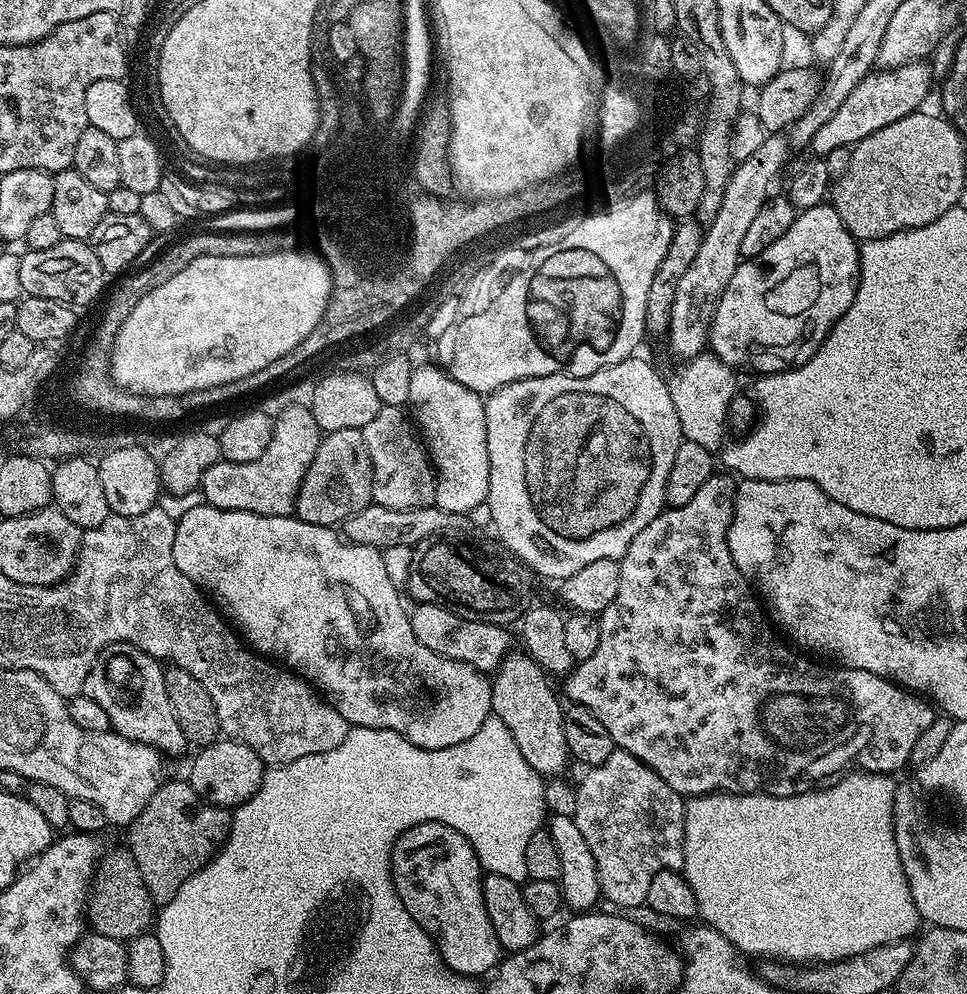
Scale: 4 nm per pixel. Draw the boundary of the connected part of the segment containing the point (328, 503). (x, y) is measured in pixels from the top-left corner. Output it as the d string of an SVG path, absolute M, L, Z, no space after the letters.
M359 428L329 432L316 447L310 466L296 496L295 517L323 528L340 526L358 510L372 503L372 466Z

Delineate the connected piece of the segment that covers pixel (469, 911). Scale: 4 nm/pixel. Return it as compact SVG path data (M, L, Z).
M428 820L402 833L392 848L392 885L410 918L414 918L414 922L418 922L418 926L435 940L444 963L460 976L480 978L483 972L491 973L499 965L502 949L486 914L480 860L470 841L458 834L458 830Z

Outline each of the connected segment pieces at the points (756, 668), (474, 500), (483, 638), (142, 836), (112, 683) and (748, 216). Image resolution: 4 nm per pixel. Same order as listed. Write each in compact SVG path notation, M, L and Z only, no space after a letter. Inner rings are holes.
M714 474L714 475L713 475L713 476L711 476L711 477L710 477L710 478L706 478L706 482L702 482L702 486L701 486L701 487L700 487L700 489L699 489L699 490L698 490L698 494L694 494L694 498L690 498L690 502L686 502L686 506L678 506L678 507L677 507L677 508L670 508L670 507L665 507L665 508L664 508L664 509L663 509L663 511L664 511L664 512L660 512L660 513L658 513L658 514L657 514L657 516L656 516L656 517L654 517L654 518L653 518L653 520L652 520L652 521L650 521L650 522L649 522L649 524L648 524L648 525L646 525L646 526L645 526L645 528L644 528L644 529L642 529L642 530L641 530L641 532L640 532L640 533L638 533L638 534L637 534L637 536L636 536L636 537L634 537L634 538L633 538L633 540L632 540L632 541L630 541L630 542L629 542L629 544L628 544L628 549L626 549L626 550L625 550L625 552L624 552L624 557L622 557L622 558L621 558L621 557L619 557L619 560L618 560L618 563L619 563L619 565L620 565L620 577L619 577L619 578L618 578L618 594L617 594L617 595L616 595L616 596L615 596L615 598L614 598L614 602L610 602L610 606L606 606L606 610L605 610L605 611L604 611L604 612L601 612L601 613L599 613L599 617L600 617L600 629L601 629L601 630L602 630L602 639L600 639L600 641L598 641L598 650L594 650L594 654L593 654L593 655L592 655L592 656L591 656L591 657L590 657L590 658L586 658L586 659L585 659L585 660L582 660L582 661L579 661L579 663L577 663L577 664L576 664L576 665L575 665L575 667L573 667L573 669L572 669L572 671L571 671L571 672L569 672L569 673L567 673L567 675L565 675L565 676L564 676L564 677L563 677L563 680L564 680L564 692L565 692L565 693L564 693L564 692L563 692L563 695L564 695L564 696L565 696L565 697L567 697L567 696L566 696L566 695L568 695L568 696L569 696L569 698L570 698L570 699L569 699L569 701L571 701L571 703L572 703L572 704L580 704L580 705L581 705L581 706L582 706L582 707L584 707L584 708L585 708L585 709L586 709L586 710L590 710L590 714L594 714L594 718L598 718L598 722L602 722L602 726L606 726L606 730L607 730L607 731L608 731L608 732L609 732L609 733L610 733L610 738L611 738L611 739L612 739L612 743L613 743L613 745L615 745L615 747L616 747L616 748L617 748L617 749L619 749L619 751L621 751L621 752L629 752L629 753L630 753L630 754L634 754L634 758L638 758L638 759L639 759L639 760L640 760L640 761L642 761L642 763L643 763L643 764L645 764L645 765L646 765L646 766L650 766L650 767L651 767L651 768L652 768L652 769L654 769L654 771L656 771L656 772L657 772L657 773L658 773L658 775L659 775L659 776L660 776L660 777L661 777L661 778L662 778L662 782L666 782L666 786L670 786L670 787L671 787L671 788L672 788L672 789L673 789L673 790L675 790L675 791L676 791L676 793L678 793L678 794L679 794L679 796L683 796L683 797L685 797L685 798L691 798L691 797L693 797L693 796L707 796L707 795L708 795L708 793L709 793L709 792L714 792L714 791L717 791L717 792L738 792L738 793L741 793L741 794L743 794L743 793L746 793L746 792L763 792L763 793L765 793L765 794L767 794L767 795L769 795L769 796L800 796L800 795L802 795L802 793L804 793L804 792L810 792L810 791L813 791L813 788L814 788L814 786L816 786L816 785L819 785L819 784L820 784L820 783L821 783L821 782L824 782L824 781L820 781L820 782L819 782L819 780L824 780L824 779L826 779L826 778L827 778L827 776L832 776L832 775L833 775L833 776L832 776L832 777L835 777L835 776L836 776L836 775L837 775L837 774L840 774L840 773L843 773L843 772L844 772L844 771L845 771L845 769L847 769L847 768L848 768L848 767L849 767L849 765L848 765L848 766L847 766L847 764L848 764L848 763L850 763L850 762L851 762L851 760L852 760L852 759L854 759L854 758L855 758L855 756L856 756L856 755L858 755L858 754L859 754L859 752L860 752L860 751L862 751L862 750L863 750L863 748L864 748L864 747L866 747L866 746L867 746L867 744L868 744L868 743L870 743L870 742L871 742L871 740L873 740L873 742L874 742L874 743L876 743L876 764L874 764L874 768L875 768L875 771L877 771L877 772L882 772L882 773L885 773L885 774L896 774L896 771L898 771L898 770L899 770L899 768L900 768L900 767L902 767L902 766L903 766L903 767L905 767L905 765L907 765L907 764L908 764L908 759L909 759L909 758L910 758L910 750L914 750L914 742L918 742L918 738L919 738L919 737L920 737L920 735L921 735L921 734L922 734L922 730L926 730L926 726L930 726L930 722L931 722L931 721L932 721L932 719L934 719L934 708L933 708L933 705L932 705L932 704L931 704L931 703L929 703L929 701L928 701L928 700L927 700L927 699L924 699L924 698L921 698L921 697L920 697L920 696L919 696L919 695L917 695L917 693L914 693L914 692L910 692L910 691L908 691L908 689L907 689L907 688L902 688L902 687L900 687L900 685L899 685L899 684L893 684L893 683L892 683L892 681L891 681L891 680L883 680L883 678L881 678L881 676L875 676L875 675L874 675L874 674L870 674L870 673L869 673L869 672L867 672L867 671L866 671L866 670L858 670L858 669L857 669L857 668L845 668L845 667L843 667L843 666L832 666L832 667L836 667L836 668L823 668L823 666L822 666L822 665L820 665L820 664L815 664L815 662L814 662L814 661L812 661L812 660L807 660L807 658L808 658L808 659L812 659L812 658L809 658L809 657L808 657L808 656L807 656L807 655L804 655L804 654L801 654L801 653L800 653L800 652L799 652L799 651L796 651L796 652L797 652L797 653L796 653L796 652L791 652L791 650L790 650L790 649L788 649L788 648L787 648L787 646L786 646L786 645L784 645L784 644L783 644L783 642L782 642L782 641L780 641L780 640L779 640L779 638L778 638L778 637L776 637L776 636L775 636L775 634L774 634L774 633L772 633L772 628L773 628L773 625L772 625L772 624L771 624L771 623L770 623L770 620L769 620L769 617L768 617L768 616L767 616L767 615L766 615L766 612L765 612L765 616L766 616L766 617L764 617L764 612L763 612L763 610L762 610L762 609L760 609L760 604L761 604L761 601L760 601L760 600L759 600L759 599L758 599L758 596L757 596L757 593L756 593L756 592L755 592L755 591L754 591L754 588L753 588L753 585L752 585L752 584L751 584L751 583L750 583L750 582L749 582L749 580L748 580L748 579L747 579L747 578L745 578L745 576L744 576L744 575L743 575L743 574L742 574L742 570L738 570L738 566L737 566L737 565L736 565L736 563L735 563L735 562L734 562L734 558L733 558L733 557L732 557L732 555L731 555L731 554L730 554L730 546L729 546L729 545L728 545L728 527L729 527L729 526L730 526L730 522L731 522L731 521L732 521L732 504L733 504L733 503L734 503L734 502L735 502L735 500L736 500L736 486L737 486L737 481L736 481L736 480L735 480L735 479L733 479L733 477L732 477L732 476L731 476L731 475L728 475L728 474L723 474L723 475L724 475L724 476L720 476L720 474Z
M424 364L421 368L413 367L408 373L406 404L409 409L412 407L416 411L414 420L426 441L426 448L434 465L435 507L447 512L469 514L479 503L488 499L490 466L481 393L462 386L443 368L431 368Z
M416 604L413 609L410 619L414 638L422 642L426 650L434 650L434 654L473 664L479 672L492 674L510 651L508 636L504 633L507 631L501 625L490 624L487 619L473 618L451 608L444 608L440 604Z
M180 780L161 783L150 802L146 802L142 814L138 814L138 818L134 818L134 822L126 828L127 851L138 866L142 882L156 906L168 904L170 898L178 894L182 882L211 862L228 839L228 831L233 823L229 809L206 803L191 784Z
M132 648L130 654L132 656L112 656L97 662L84 680L83 695L88 695L104 711L105 718L112 723L109 724L111 731L117 735L149 744L165 757L176 756L189 747L189 742L182 734L182 726L178 726L178 718L174 718L161 661L140 648Z
M767 135L760 149L747 155L744 158L746 160L735 167L727 184L722 206L707 225L700 250L676 286L666 339L668 338L668 346L678 360L687 362L705 351L711 314L742 259L740 246L743 235L751 225L751 220L755 219L755 215L769 199L770 186L785 164L788 156L784 151L789 148L785 135ZM774 152L782 153L776 158L773 156ZM764 154L766 158L763 158Z

